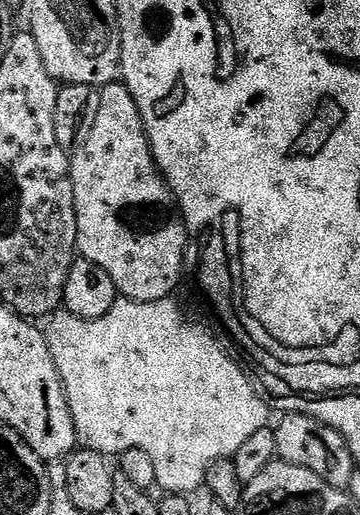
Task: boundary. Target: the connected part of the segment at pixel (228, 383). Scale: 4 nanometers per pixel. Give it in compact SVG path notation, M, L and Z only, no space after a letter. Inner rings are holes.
M119 298L116 299L115 305L109 311L96 320L86 320L63 310L50 317L49 323L51 325L46 325L45 335L49 350L53 354L53 362L59 371L59 381L63 383L63 389L67 395L69 410L73 414L78 443L82 447L90 448L92 452L100 452L101 455L108 458L118 457L134 448L145 450L145 454L149 454L149 459L153 461L155 483L160 489L164 488L162 490L164 493L192 494L191 492L197 491L202 484L204 487L212 464L219 460L234 457L235 452L241 450L241 446L245 446L245 442L249 438L253 438L253 434L262 432L268 427L267 412L269 413L269 405L259 395L255 385L251 383L250 376L241 367L238 359L226 347L223 349L215 341L213 333L206 332L199 324L190 324L182 316L178 306L173 301L174 299L168 298L157 302L137 302L136 300Z

